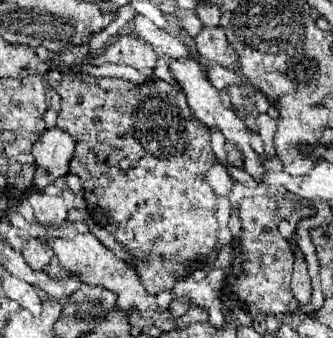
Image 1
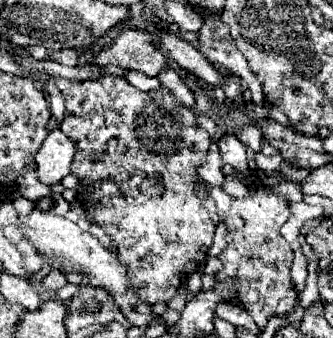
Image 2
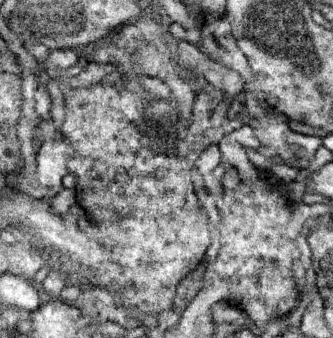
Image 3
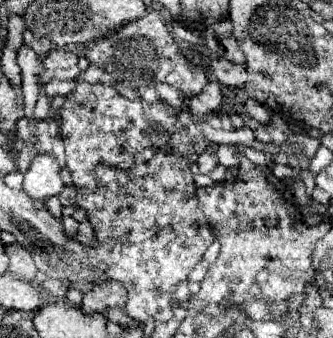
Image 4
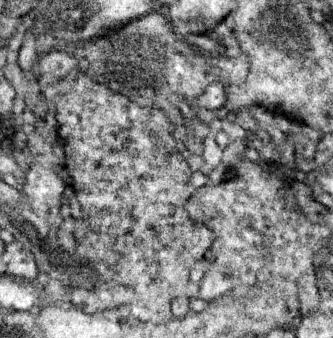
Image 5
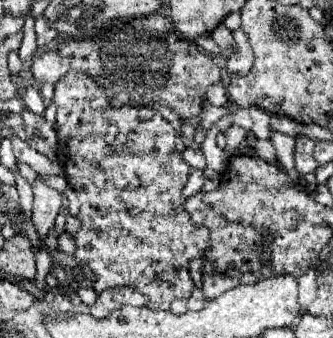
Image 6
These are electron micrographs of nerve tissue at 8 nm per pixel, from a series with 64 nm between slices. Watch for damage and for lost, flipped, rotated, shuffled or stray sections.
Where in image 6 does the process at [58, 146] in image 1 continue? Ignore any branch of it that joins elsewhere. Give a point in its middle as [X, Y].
[48, 203]

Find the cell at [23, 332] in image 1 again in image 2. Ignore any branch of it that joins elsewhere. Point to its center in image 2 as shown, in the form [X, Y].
[44, 331]

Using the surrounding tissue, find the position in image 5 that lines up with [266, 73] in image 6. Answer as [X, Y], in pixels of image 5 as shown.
[266, 73]

